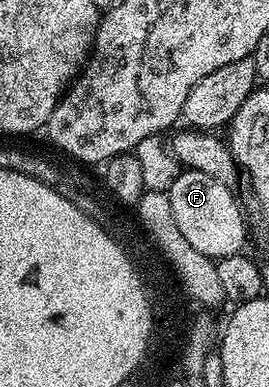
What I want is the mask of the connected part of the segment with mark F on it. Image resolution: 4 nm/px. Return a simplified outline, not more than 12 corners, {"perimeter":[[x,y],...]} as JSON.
{"perimeter":[[183,170],[168,190],[182,235],[217,261],[243,252],[229,186]]}

